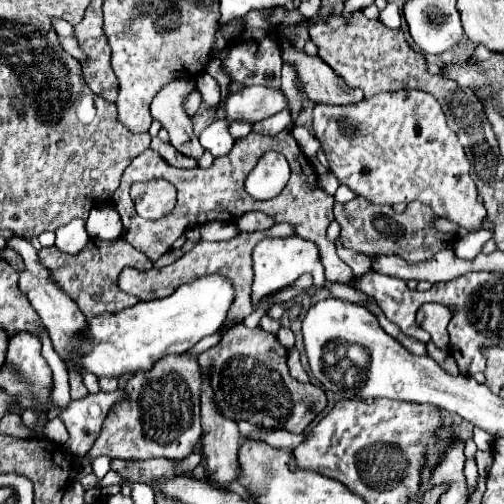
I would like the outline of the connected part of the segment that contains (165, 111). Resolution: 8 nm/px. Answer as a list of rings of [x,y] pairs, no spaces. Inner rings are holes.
[[[189,79],[171,81],[155,97],[155,103],[151,103],[151,115],[153,115],[153,119],[157,119],[167,129],[167,133],[171,137],[171,145],[179,153],[183,153],[187,157],[193,157],[193,159],[199,159],[205,153],[205,149],[201,147],[199,137],[195,137],[193,123],[183,109],[185,95],[193,87],[195,85]]]

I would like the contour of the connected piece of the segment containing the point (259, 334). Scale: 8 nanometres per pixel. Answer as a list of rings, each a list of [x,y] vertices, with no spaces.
[[[235,325],[219,345],[199,355],[201,369],[209,371],[213,401],[221,415],[231,421],[249,421],[267,429],[285,429],[303,433],[305,427],[327,407],[325,391],[313,383],[299,383],[289,375],[287,349],[273,333],[259,327],[247,329]]]

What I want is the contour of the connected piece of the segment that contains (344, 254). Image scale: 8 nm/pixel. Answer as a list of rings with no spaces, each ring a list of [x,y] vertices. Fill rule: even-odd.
[[[337,241],[335,245],[337,245],[337,253],[339,253],[339,257],[341,257],[347,265],[351,265],[351,269],[353,269],[353,275],[355,275],[355,277],[363,277],[367,271],[371,271],[371,261],[367,261],[367,257],[365,257],[365,255],[345,249],[339,241]]]

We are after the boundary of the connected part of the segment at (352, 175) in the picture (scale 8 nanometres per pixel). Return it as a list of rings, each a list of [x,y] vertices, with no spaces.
[[[419,89],[377,93],[353,105],[317,105],[313,115],[313,131],[321,141],[321,149],[327,153],[331,173],[357,195],[381,205],[421,201],[439,217],[459,223],[461,229],[481,229],[487,213],[483,203],[477,201],[477,187],[469,175],[471,163],[457,135],[447,127],[445,113],[433,95]]]

